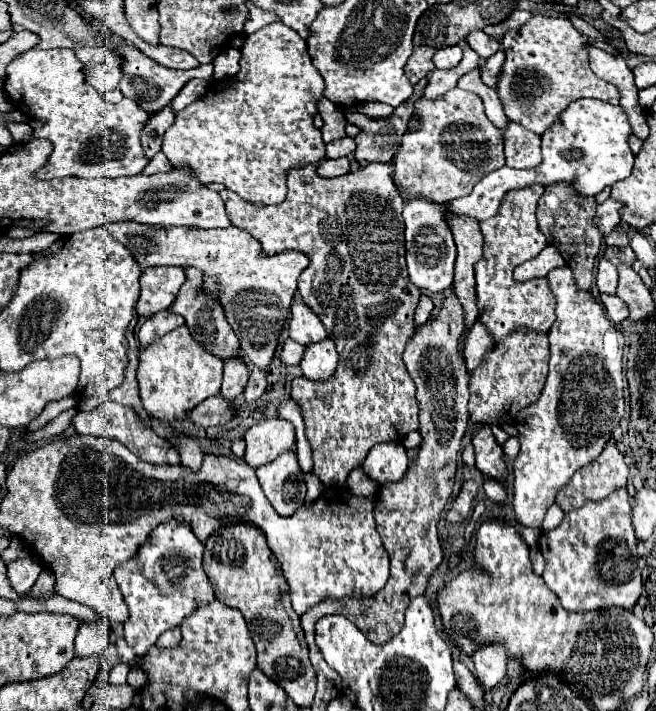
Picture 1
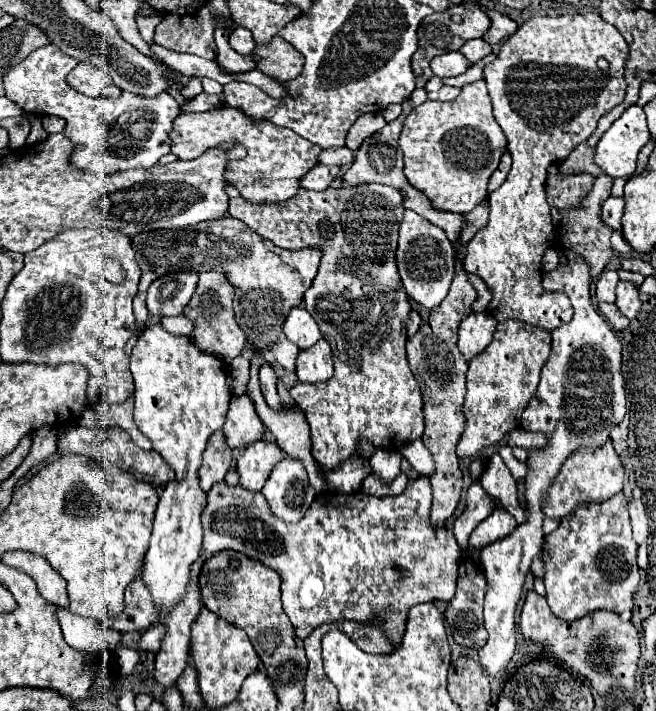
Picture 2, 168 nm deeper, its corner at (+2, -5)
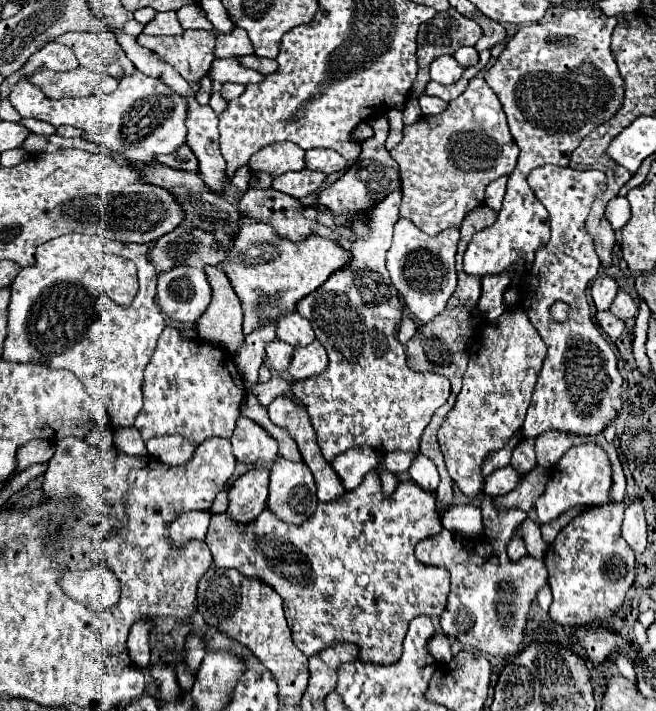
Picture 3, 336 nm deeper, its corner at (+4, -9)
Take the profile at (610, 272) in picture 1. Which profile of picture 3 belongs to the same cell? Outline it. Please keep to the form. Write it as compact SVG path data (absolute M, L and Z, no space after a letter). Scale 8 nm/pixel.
M600 275L592 281L592 287L590 287L590 293L592 293L592 299L594 299L594 305L598 311L602 309L610 309L616 293L618 293L618 285L612 277L606 277L606 275Z

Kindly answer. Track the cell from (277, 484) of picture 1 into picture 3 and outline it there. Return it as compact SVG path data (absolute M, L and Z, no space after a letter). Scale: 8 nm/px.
M278 457L270 467L268 509L278 519L300 525L316 511L316 505L316 487L308 465Z

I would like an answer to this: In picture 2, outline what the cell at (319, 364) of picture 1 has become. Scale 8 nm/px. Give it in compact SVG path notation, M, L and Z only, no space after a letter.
M320 339L314 347L300 351L296 359L296 375L300 381L318 383L332 377L332 351L326 339Z

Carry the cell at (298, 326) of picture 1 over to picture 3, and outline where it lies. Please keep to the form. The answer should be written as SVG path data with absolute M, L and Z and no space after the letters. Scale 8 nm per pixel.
M290 313L290 315L280 317L278 327L276 327L276 335L280 341L290 343L292 347L306 347L316 339L310 321L298 313Z

